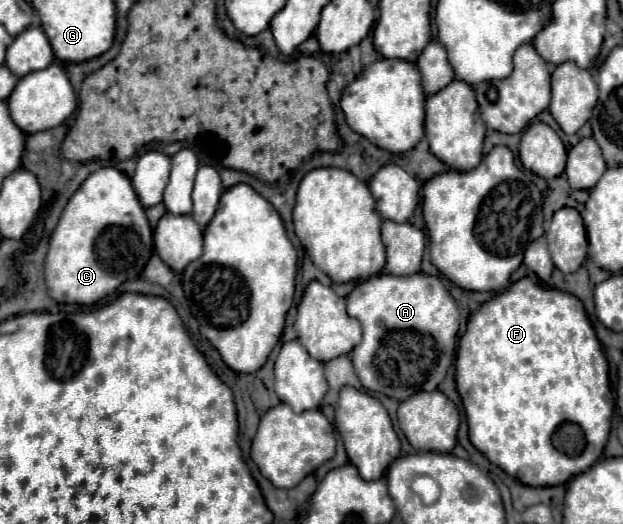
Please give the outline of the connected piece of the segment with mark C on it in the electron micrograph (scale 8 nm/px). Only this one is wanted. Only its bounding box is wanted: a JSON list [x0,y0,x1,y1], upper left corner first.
[44,167,152,305]

